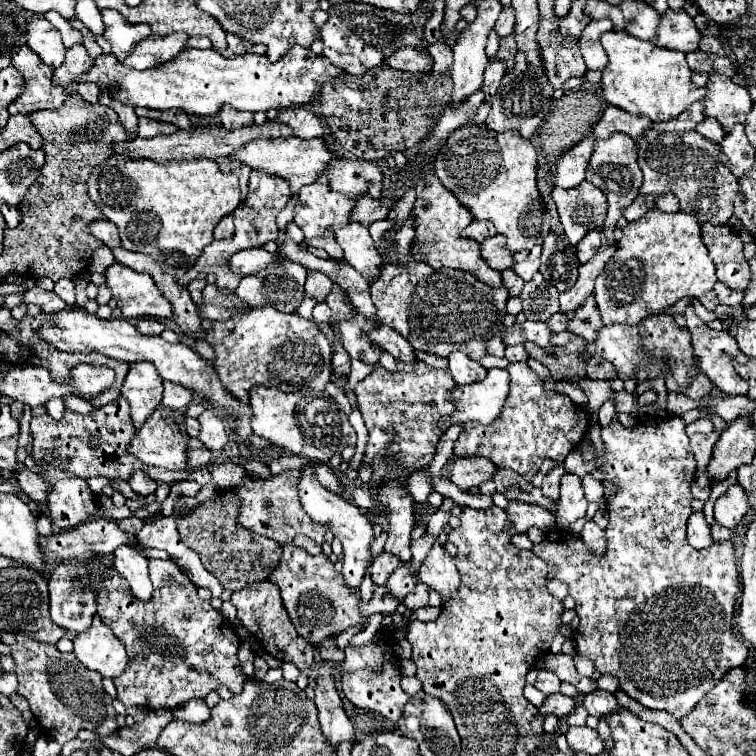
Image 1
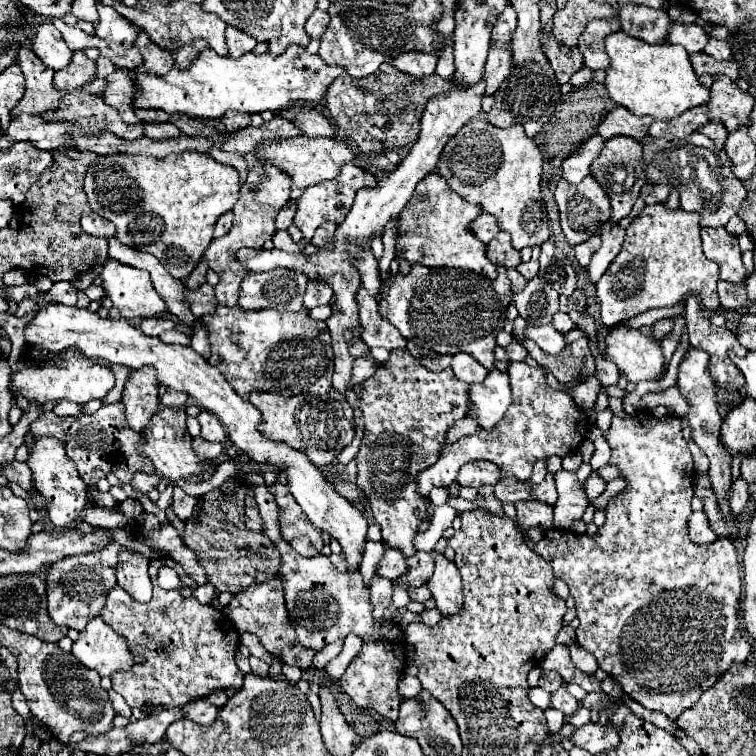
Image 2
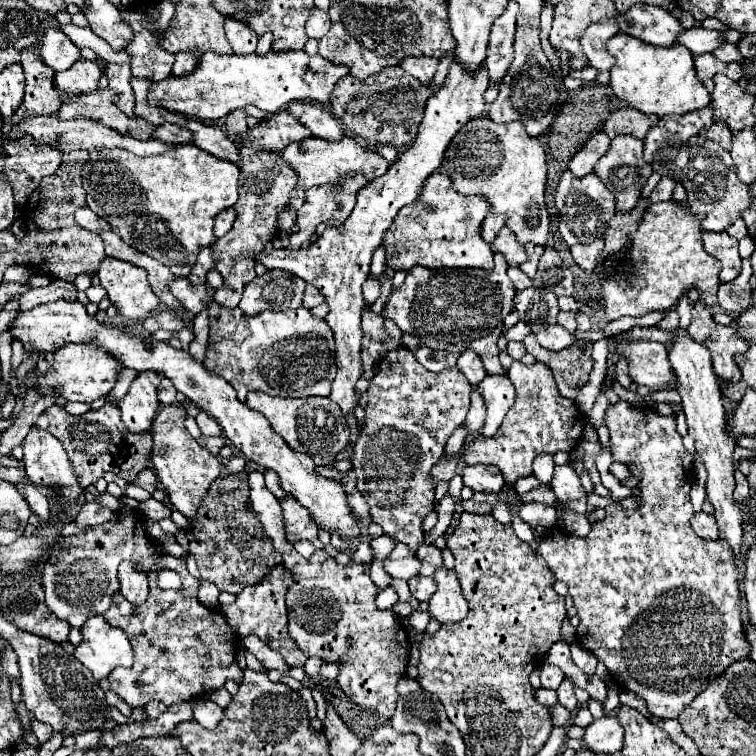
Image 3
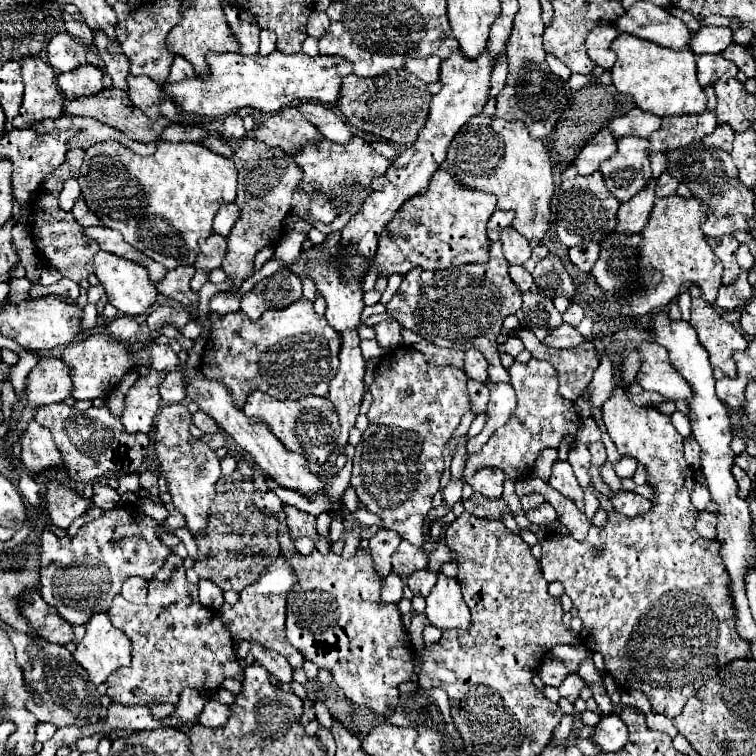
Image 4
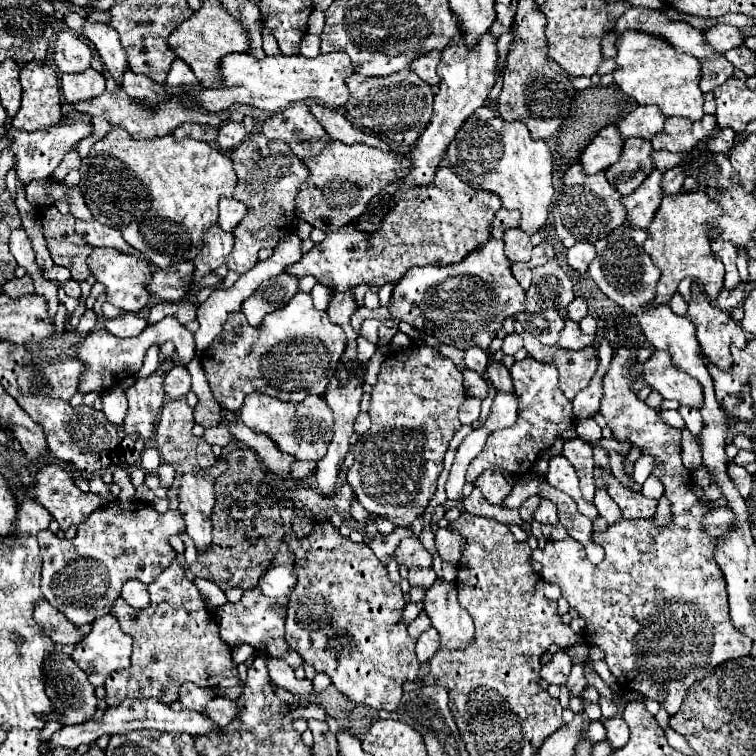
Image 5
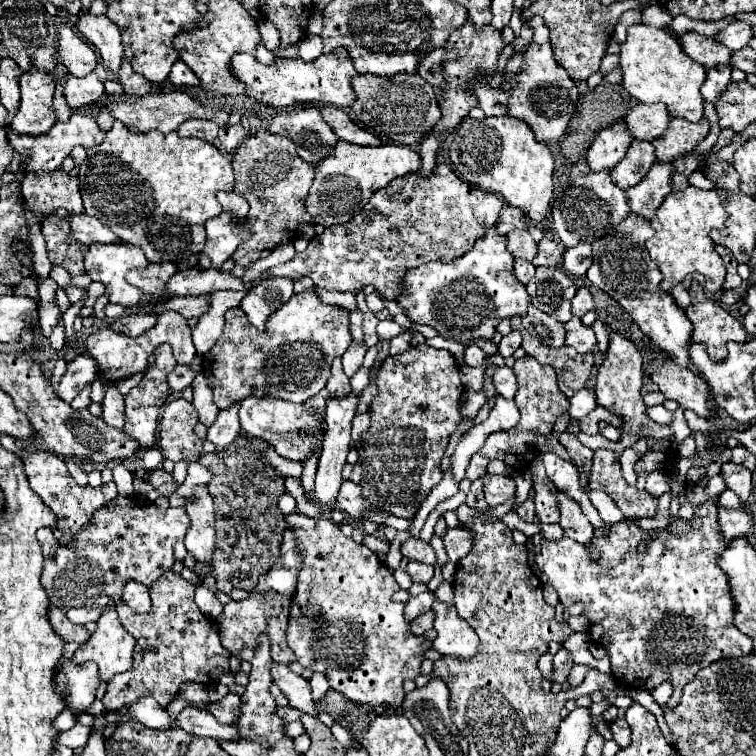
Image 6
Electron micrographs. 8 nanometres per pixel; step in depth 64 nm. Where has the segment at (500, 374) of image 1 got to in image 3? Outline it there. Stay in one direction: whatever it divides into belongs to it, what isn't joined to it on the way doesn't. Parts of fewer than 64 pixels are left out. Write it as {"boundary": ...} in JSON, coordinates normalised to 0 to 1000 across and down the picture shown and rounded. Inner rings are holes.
{"boundary":[[[643,497],[632,511],[643,532],[643,558],[638,577],[648,579],[661,566],[669,545],[680,534],[680,513],[672,497]]]}

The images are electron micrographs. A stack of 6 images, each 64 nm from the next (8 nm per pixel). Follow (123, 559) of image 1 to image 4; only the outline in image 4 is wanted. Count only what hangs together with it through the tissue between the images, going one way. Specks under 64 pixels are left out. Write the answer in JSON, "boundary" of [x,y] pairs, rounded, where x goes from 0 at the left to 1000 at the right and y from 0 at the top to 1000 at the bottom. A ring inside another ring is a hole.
{"boundary":[[[167,765],[161,775],[161,788],[175,799],[190,799],[193,796],[193,775],[190,765]]]}

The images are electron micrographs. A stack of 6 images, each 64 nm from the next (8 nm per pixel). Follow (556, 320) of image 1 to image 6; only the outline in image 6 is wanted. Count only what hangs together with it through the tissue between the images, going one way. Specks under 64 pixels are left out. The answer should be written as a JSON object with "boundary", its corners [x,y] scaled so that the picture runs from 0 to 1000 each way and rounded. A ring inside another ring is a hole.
{"boundary":[[[767,378],[762,392],[757,394],[757,415],[772,418],[778,410],[786,410],[786,389],[778,378]]]}

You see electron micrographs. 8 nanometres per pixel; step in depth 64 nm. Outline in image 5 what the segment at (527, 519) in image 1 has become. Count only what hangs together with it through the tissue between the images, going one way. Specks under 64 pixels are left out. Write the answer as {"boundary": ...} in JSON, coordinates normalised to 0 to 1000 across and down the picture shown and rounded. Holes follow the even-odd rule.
{"boundary":[[[717,659],[714,661],[714,672],[706,677],[706,688],[712,688],[714,693],[738,693],[738,677],[735,677],[735,669]]]}

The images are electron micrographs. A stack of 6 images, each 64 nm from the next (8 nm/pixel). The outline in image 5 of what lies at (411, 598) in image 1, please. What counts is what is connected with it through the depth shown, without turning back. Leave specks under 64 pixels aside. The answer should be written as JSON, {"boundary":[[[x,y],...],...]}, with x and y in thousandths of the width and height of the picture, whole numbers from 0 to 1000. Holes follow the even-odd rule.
{"boundary":[[[542,751],[540,754],[540,770],[542,775],[558,775],[558,778],[569,778],[577,770],[577,759],[574,751]]]}

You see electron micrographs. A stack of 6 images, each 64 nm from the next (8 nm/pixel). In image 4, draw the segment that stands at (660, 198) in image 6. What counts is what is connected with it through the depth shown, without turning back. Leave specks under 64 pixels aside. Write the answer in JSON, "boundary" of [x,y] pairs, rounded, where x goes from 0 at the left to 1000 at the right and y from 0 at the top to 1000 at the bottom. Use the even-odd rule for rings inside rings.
{"boundary":[[[862,235],[841,259],[820,270],[820,296],[815,299],[815,307],[839,310],[839,307],[847,307],[857,296],[860,280],[868,267],[868,257],[865,257],[868,241],[870,238]]]}

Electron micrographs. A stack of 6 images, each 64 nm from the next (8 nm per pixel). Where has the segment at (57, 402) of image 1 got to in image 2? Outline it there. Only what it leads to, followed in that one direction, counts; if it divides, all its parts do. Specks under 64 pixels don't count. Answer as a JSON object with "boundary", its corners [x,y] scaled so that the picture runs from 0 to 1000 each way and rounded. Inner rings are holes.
{"boundary":[[[90,529],[77,532],[77,534],[71,537],[71,545],[79,548],[79,550],[106,550],[108,542],[111,542],[111,537],[106,537],[106,534],[101,534],[101,532],[90,532]]]}

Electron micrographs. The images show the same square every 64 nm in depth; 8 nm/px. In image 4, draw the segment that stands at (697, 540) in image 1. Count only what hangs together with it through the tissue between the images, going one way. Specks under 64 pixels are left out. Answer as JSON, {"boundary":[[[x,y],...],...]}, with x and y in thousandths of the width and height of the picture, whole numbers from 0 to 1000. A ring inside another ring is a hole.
{"boundary":[[[926,677],[921,701],[926,709],[944,714],[947,712],[947,693],[950,693],[950,677]]]}

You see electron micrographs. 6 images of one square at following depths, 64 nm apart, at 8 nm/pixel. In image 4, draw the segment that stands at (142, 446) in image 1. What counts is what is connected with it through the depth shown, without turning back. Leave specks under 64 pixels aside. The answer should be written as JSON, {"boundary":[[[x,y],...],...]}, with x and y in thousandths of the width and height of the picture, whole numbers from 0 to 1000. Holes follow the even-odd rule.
{"boundary":[[[220,534],[206,556],[206,571],[204,571],[204,590],[206,590],[206,608],[212,624],[225,638],[225,653],[233,675],[246,685],[246,698],[262,712],[270,706],[275,696],[275,675],[283,664],[283,640],[294,630],[291,627],[291,608],[286,598],[270,587],[267,582],[257,579],[251,574],[254,548],[249,545],[246,534]]]}

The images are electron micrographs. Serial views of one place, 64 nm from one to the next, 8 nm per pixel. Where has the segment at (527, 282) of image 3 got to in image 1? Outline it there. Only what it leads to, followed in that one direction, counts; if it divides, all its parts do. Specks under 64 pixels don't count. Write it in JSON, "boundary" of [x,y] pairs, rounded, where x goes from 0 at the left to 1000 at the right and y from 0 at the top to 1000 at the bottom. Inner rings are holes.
{"boundary":[[[667,357],[664,360],[664,373],[672,378],[672,386],[675,392],[685,392],[690,386],[690,378],[693,378],[693,370],[680,360],[680,357]]]}

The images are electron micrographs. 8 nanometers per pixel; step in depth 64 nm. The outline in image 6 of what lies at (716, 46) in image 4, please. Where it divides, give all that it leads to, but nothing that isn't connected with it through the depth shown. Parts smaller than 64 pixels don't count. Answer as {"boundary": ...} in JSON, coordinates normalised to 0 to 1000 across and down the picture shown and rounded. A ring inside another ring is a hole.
{"boundary":[[[971,26],[968,32],[963,32],[955,42],[950,42],[952,56],[958,56],[966,66],[981,66],[989,61],[992,50],[995,50],[995,34],[989,29],[981,26]]]}

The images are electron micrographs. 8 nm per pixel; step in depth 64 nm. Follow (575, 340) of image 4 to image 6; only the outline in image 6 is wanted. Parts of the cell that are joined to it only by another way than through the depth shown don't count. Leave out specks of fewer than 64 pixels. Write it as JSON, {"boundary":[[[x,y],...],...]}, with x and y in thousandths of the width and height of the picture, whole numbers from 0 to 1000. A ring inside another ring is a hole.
{"boundary":[[[757,418],[749,426],[749,455],[757,458],[757,460],[762,460],[770,468],[783,466],[788,460],[786,437],[778,434],[778,431],[772,431],[765,418]]]}

